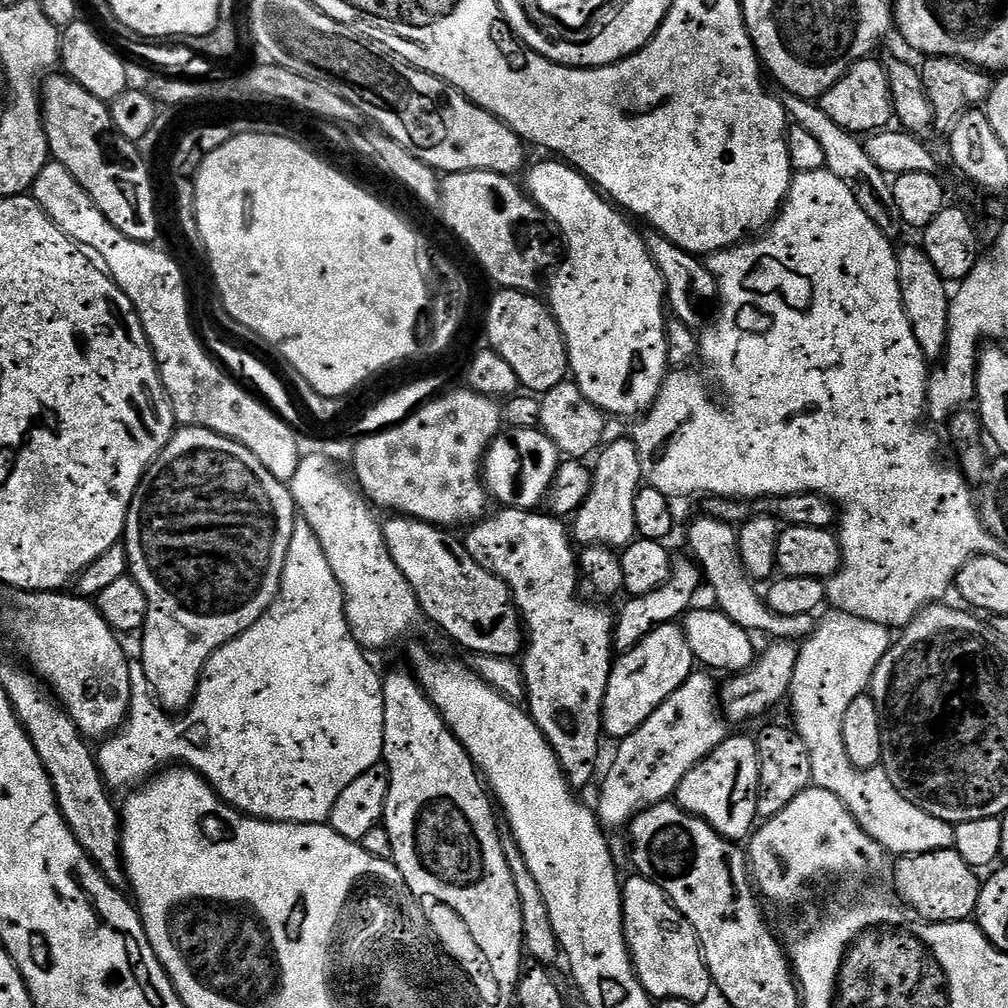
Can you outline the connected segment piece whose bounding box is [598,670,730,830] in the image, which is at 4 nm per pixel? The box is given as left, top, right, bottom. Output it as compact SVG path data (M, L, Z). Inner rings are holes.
M704 670L693 671L690 678L686 678L686 682L682 682L682 686L678 686L678 690L674 690L674 694L670 694L670 698L666 698L666 702L662 702L662 706L658 706L654 710L654 714L650 714L650 718L646 718L646 722L642 722L642 726L638 726L638 730L634 730L634 734L630 734L626 739L619 741L616 757L612 760L612 765L608 768L608 773L604 776L604 781L600 784L600 808L598 807L598 819L605 829L620 828L631 825L632 819L639 814L645 812L652 804L663 804L671 801L675 797L678 786L682 782L682 778L686 778L686 774L690 774L690 770L694 770L694 766L698 766L698 762L702 762L708 755L718 747L718 745L727 740L730 735L729 725L726 723L718 703L718 684L712 681L708 676L709 673Z

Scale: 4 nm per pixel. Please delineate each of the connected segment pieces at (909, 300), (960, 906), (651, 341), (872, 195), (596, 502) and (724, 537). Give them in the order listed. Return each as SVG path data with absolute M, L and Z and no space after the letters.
M908 244L897 251L898 286L902 294L902 306L906 310L906 318L910 318L910 326L914 330L914 338L918 338L918 346L924 359L936 362L943 357L948 337L950 322L950 288L938 274L934 262L926 258L923 247Z
M947 848L917 856L901 856L896 863L896 892L917 917L928 922L954 924L975 917L982 880L955 850Z
M556 158L544 159L548 160L527 169L526 191L549 221L564 228L568 239L568 261L551 273L546 303L568 347L571 379L609 417L639 417L660 397L670 371L664 279L646 250L643 235L632 229L633 221L616 204L601 195L596 185L571 164Z
M783 93L781 104L783 104L785 112L788 113L793 123L802 125L804 129L809 130L810 134L814 135L814 138L818 139L818 144L822 146L826 157L825 168L851 187L853 194L858 198L859 206L878 226L878 230L882 230L883 236L893 242L899 241L898 238L902 234L904 223L894 200L889 177L887 173L878 170L878 166L875 166L874 162L871 161L870 156L866 154L863 141L855 133L847 132L844 128L830 121L825 112L813 101Z
M617 438L605 443L599 456L600 461L594 464L592 493L574 514L570 532L577 545L607 544L609 548L623 550L638 536L634 502L646 473L642 467L640 452L631 439Z
M701 515L701 520L696 520L688 528L688 548L691 559L700 565L703 579L712 587L712 592L716 595L714 601L715 607L719 611L725 612L734 623L742 626L747 632L759 634L765 632L766 635L772 636L776 640L791 640L793 642L803 642L812 636L816 630L817 621L814 619L813 613L803 612L802 614L794 614L793 616L779 616L775 610L769 608L768 601L763 595L756 593L757 585L750 579L748 571L744 569L742 562L742 554L738 546L738 532L731 524L723 524L721 520L715 520L713 516Z

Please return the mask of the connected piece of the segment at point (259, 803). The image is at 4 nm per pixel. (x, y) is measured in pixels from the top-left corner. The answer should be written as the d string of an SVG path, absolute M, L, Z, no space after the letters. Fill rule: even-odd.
M297 519L294 538L290 542L290 550L286 554L286 566L282 570L280 593L274 602L242 634L238 634L230 642L220 647L209 660L204 663L204 673L200 676L200 685L196 691L196 701L187 712L179 718L173 718L160 707L150 682L144 673L144 665L139 662L130 663L130 682L132 683L132 705L128 718L119 732L107 737L99 745L98 763L104 776L104 783L109 789L128 788L143 785L161 770L169 766L187 766L207 780L211 788L222 797L231 808L236 808L245 816L253 816L259 820L273 820L283 824L327 824L330 810L335 800L354 782L354 778L366 774L376 764L381 763L384 755L384 681L381 673L376 673L374 665L368 661L369 653L361 648L360 643L352 636L348 619L344 613L344 595L342 586L338 586L338 578L334 578L334 570L326 560L326 554L314 534L314 530L304 519Z

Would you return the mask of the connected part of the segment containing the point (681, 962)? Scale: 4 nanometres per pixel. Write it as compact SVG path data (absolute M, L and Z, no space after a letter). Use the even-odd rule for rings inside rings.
M639 874L629 875L627 879L622 884L624 937L642 986L653 1001L685 1000L700 1006L708 995L713 995L714 985L694 926L686 922L653 880Z

